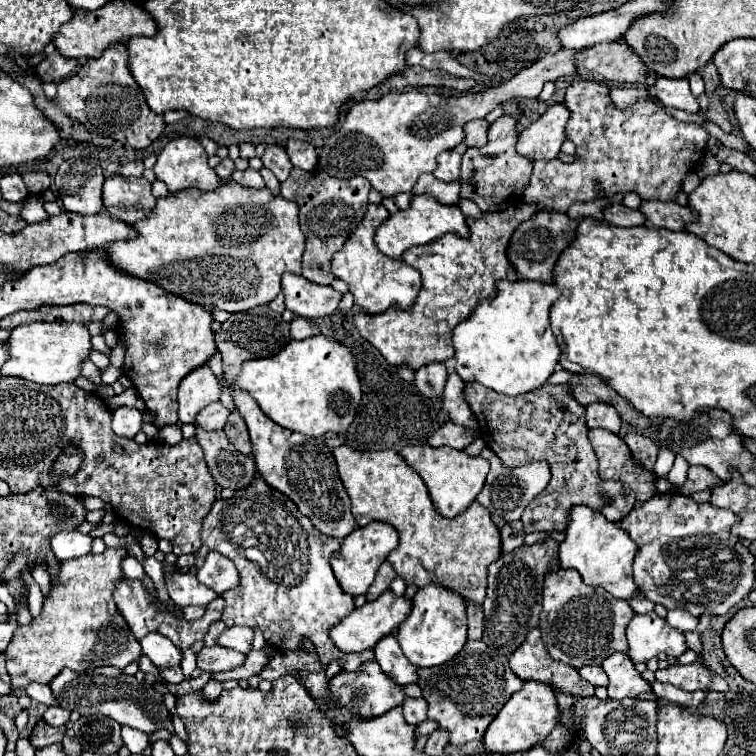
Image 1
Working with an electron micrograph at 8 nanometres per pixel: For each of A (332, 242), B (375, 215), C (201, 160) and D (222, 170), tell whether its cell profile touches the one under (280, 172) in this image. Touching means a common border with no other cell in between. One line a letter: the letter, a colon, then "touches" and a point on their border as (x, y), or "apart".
A: touches (288, 175)
B: apart
C: apart
D: apart

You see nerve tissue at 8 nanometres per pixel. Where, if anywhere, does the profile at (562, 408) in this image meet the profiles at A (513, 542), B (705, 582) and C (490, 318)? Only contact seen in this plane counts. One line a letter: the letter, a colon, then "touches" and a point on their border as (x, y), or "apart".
A: touches (522, 526)
B: touches (629, 512)
C: touches (502, 393)

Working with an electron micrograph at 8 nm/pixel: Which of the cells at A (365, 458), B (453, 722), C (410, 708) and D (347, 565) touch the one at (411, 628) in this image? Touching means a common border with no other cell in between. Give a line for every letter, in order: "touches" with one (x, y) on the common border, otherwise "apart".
A: touches (445, 588)
B: touches (446, 661)
C: apart
D: apart

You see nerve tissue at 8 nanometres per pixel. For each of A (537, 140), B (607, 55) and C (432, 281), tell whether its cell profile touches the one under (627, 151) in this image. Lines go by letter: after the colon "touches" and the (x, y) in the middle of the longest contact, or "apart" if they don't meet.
A: touches (567, 120)
B: touches (593, 80)
C: touches (533, 202)

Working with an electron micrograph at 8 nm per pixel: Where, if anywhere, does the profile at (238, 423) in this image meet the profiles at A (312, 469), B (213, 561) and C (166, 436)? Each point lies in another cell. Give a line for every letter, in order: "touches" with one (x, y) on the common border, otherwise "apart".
A: touches (247, 429)
B: apart
C: apart

